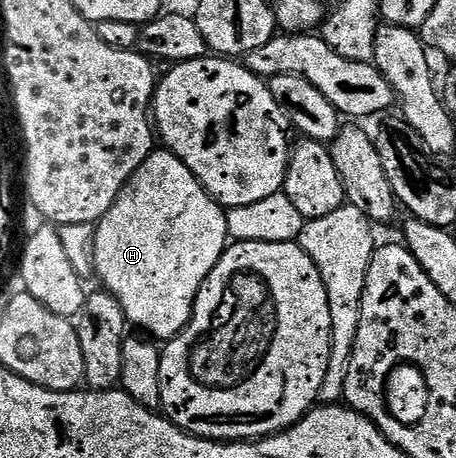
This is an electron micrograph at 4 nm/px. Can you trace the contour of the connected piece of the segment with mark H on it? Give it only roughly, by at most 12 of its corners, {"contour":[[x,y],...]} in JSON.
{"contour":[[168,149],[92,235],[101,286],[155,340],[186,328],[227,212]]}

